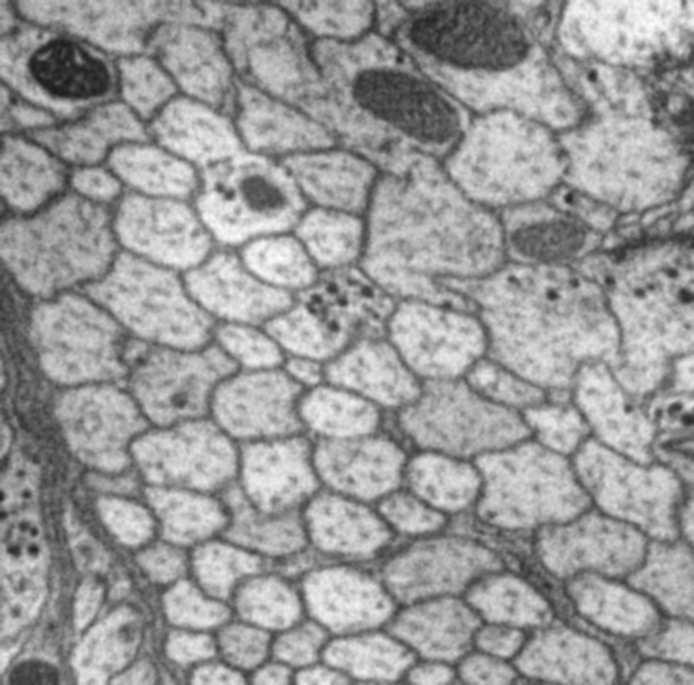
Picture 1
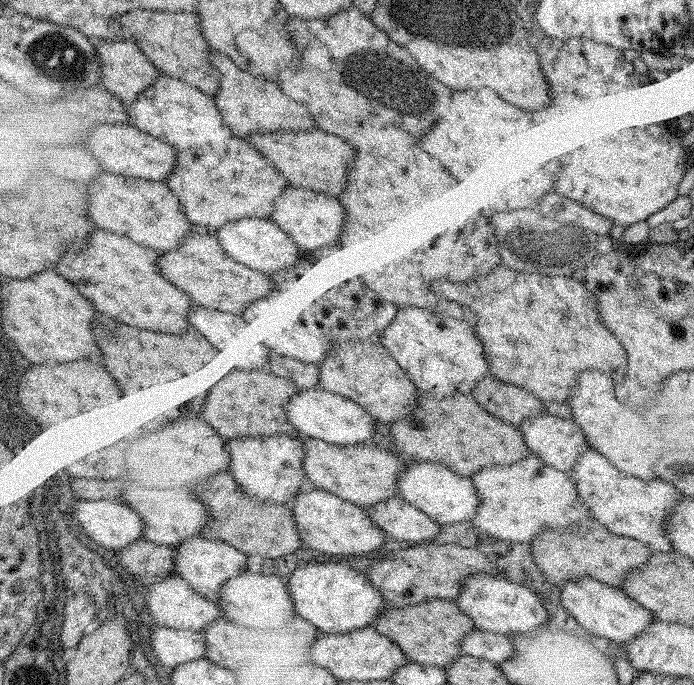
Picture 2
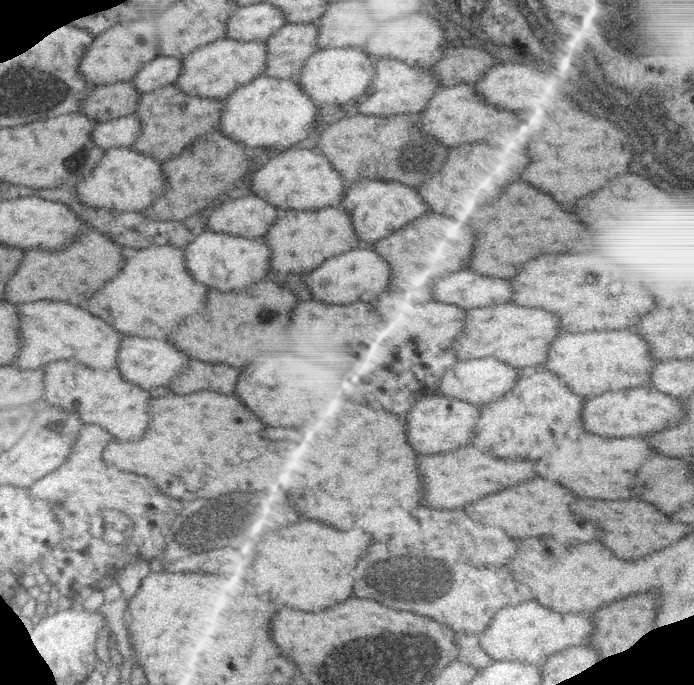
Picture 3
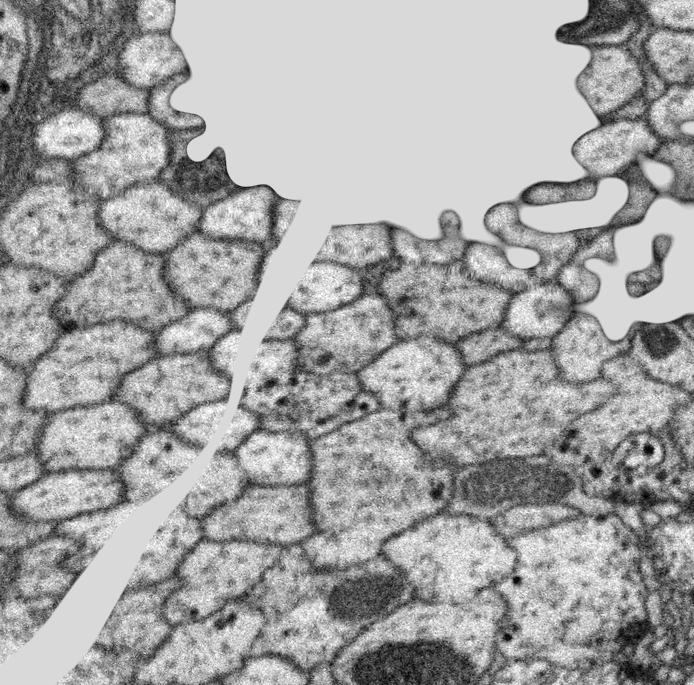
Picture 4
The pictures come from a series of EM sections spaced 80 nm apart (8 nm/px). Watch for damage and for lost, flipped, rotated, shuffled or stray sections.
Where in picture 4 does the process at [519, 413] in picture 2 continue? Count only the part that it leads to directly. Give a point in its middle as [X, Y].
[477, 348]

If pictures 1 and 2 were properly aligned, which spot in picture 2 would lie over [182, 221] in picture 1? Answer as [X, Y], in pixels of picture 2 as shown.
[174, 208]

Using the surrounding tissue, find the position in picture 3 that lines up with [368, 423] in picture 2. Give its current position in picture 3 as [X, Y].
[305, 293]

